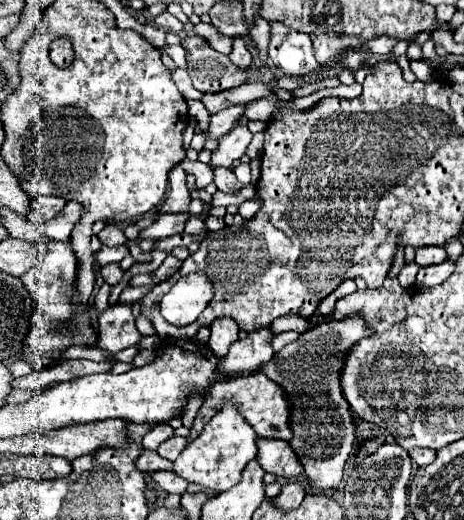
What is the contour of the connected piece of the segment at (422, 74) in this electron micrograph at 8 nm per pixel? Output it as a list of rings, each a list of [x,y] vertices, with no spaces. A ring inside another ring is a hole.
[[[411,61],[409,69],[415,73],[415,77],[419,81],[433,81],[433,77],[435,77],[435,69],[431,65],[427,65],[425,61]]]

